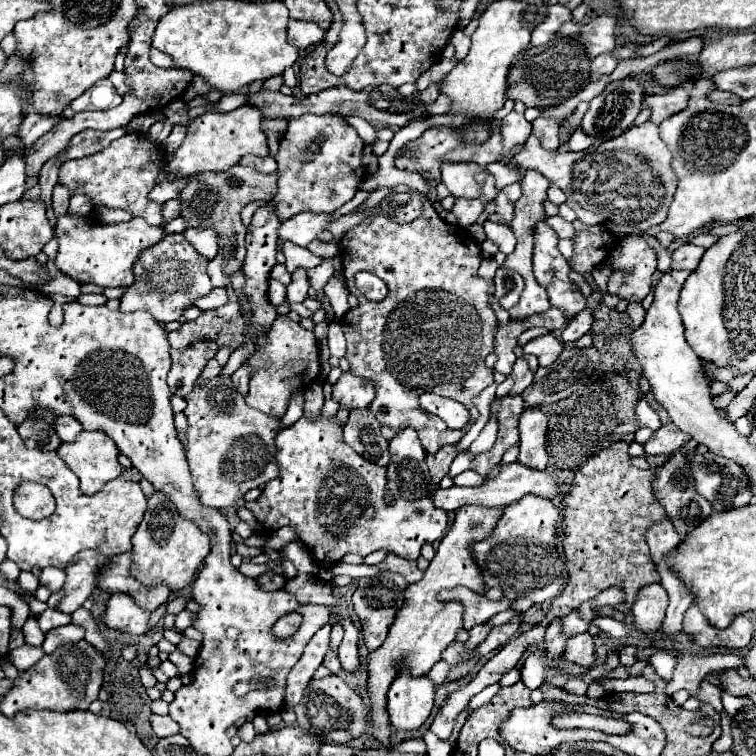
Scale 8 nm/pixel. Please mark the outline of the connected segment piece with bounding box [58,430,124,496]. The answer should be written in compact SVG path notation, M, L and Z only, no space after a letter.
M84 430L80 434L80 440L76 440L76 444L62 444L58 448L58 454L68 464L68 468L80 478L80 492L88 494L88 496L100 492L106 482L114 480L124 470L118 462L118 454L120 454L118 448L102 432L86 432Z

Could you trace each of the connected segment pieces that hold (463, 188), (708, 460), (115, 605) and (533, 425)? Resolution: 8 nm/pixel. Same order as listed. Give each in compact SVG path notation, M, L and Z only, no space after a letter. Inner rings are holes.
M444 162L440 166L442 182L456 198L480 198L490 202L496 198L496 180L486 166L474 162Z
M712 452L692 458L692 476L696 490L708 498L714 512L746 506L754 498L744 468Z
M118 592L110 596L104 614L106 626L130 634L144 634L148 632L148 622L150 622L150 612L140 608L130 594Z
M524 408L520 416L520 456L518 460L526 466L544 470L548 466L546 452L546 434L548 434L548 416L540 408Z

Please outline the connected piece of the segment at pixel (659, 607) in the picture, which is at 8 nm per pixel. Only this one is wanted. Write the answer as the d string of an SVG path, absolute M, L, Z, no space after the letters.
M648 584L640 588L638 600L632 606L632 620L638 630L650 634L656 632L664 620L668 608L668 594L660 584Z

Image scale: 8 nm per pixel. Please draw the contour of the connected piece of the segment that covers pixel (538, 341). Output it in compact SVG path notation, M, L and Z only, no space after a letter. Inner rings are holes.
M552 334L538 336L522 346L524 354L534 354L538 358L540 366L550 366L560 356L562 348L564 348L564 344L560 340L556 340Z

